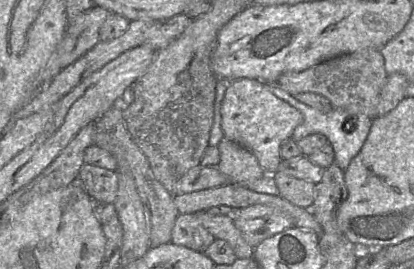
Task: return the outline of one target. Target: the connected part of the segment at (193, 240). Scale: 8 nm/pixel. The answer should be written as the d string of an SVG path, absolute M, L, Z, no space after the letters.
M180 214L173 226L170 243L204 252L214 240L214 236L204 228L197 214Z

